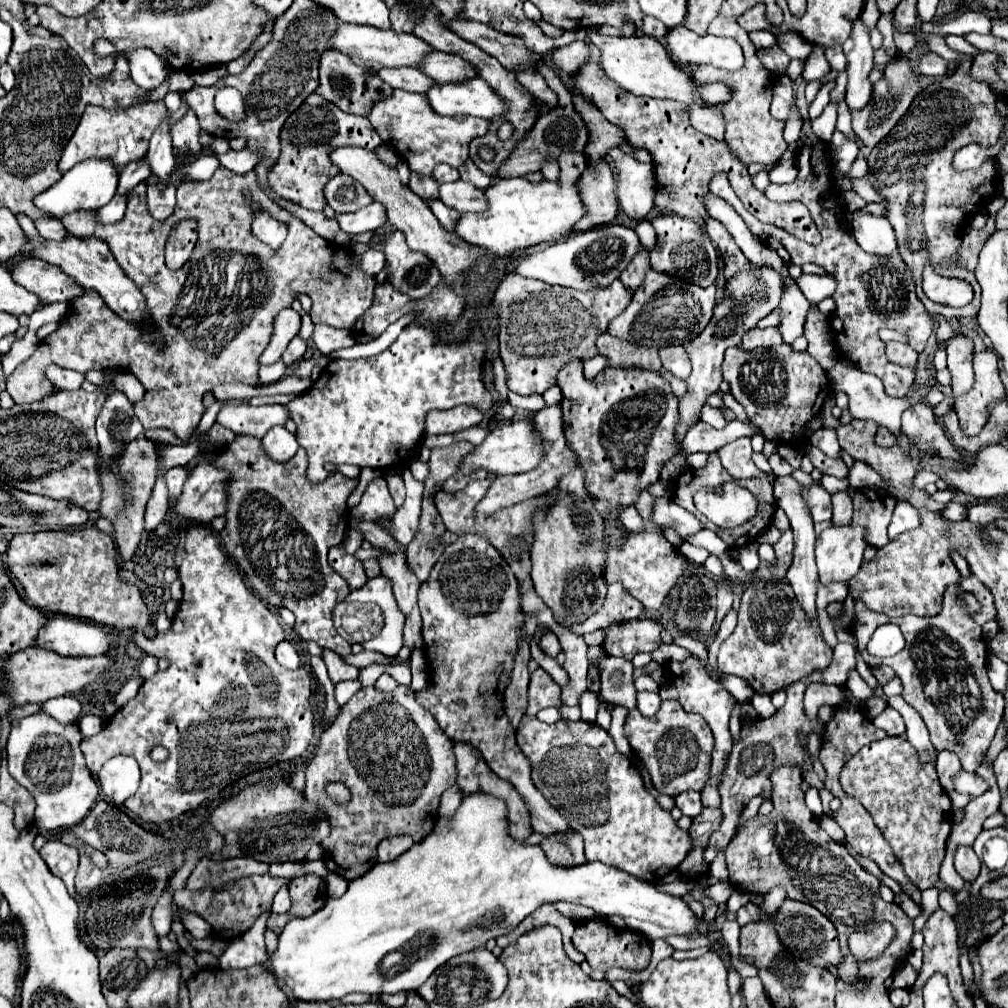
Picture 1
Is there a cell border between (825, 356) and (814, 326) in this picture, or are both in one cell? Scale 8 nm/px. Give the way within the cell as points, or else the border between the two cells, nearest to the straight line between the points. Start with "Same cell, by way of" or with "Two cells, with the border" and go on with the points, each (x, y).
Same cell, by way of (818, 341)

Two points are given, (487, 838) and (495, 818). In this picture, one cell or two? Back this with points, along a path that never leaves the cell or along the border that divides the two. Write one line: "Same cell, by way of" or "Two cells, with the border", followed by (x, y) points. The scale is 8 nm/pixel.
Same cell, by way of (489, 828)

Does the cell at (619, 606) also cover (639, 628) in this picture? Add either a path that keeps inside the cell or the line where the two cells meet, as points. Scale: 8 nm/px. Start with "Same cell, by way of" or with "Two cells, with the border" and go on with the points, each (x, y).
Two cells, with the border (603, 630), (604, 628), (610, 626), (610, 624), (630, 621), (631, 619), (638, 619), (640, 618), (640, 616), (645, 614)

